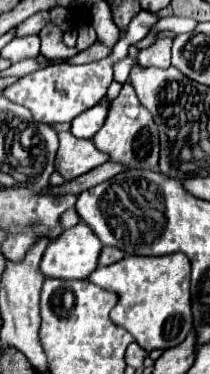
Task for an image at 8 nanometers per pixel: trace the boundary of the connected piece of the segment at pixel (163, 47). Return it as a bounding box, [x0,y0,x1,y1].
[137,38,173,68]

